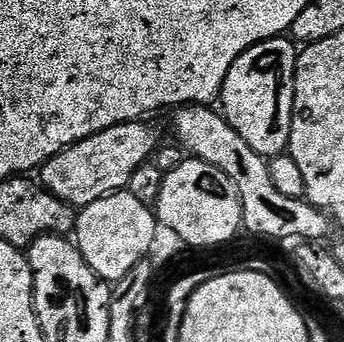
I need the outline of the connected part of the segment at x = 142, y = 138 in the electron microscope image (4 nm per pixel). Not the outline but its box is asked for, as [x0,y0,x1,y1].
[41,122,157,209]

